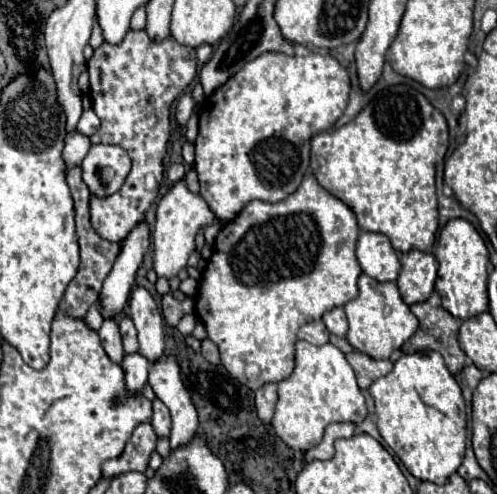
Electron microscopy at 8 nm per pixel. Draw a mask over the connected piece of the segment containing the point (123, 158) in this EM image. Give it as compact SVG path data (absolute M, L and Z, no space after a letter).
M121 146L91 148L81 164L83 182L97 198L109 198L119 192L129 170L131 158Z

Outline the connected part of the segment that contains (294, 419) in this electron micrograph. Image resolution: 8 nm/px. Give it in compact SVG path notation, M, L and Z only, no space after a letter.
M299 340L295 354L295 370L287 380L279 382L279 400L271 422L277 436L289 448L307 452L309 448L321 442L327 424L331 422L361 424L365 416L367 416L365 398L357 386L353 368L345 360L345 354L333 344L313 346L305 340Z

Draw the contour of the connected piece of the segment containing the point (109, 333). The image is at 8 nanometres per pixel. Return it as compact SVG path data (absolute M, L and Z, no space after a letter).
M113 318L103 322L103 326L99 328L99 338L101 338L101 346L103 346L103 350L107 352L107 356L109 356L115 364L121 364L125 352L123 352L123 346L121 346L119 326L117 326L117 322L115 322Z

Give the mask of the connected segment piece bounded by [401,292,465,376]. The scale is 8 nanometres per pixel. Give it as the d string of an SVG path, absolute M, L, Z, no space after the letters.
M437 292L431 294L429 300L421 302L421 304L413 304L411 306L411 312L417 316L419 320L419 328L417 332L411 336L411 340L407 340L403 346L401 346L401 352L403 354L415 354L415 352L439 352L445 360L445 366L447 370L451 370L451 374L459 374L465 366L465 352L459 348L459 342L457 342L457 334L459 334L459 326L461 326L461 320L453 318L443 306L441 306L441 298Z

